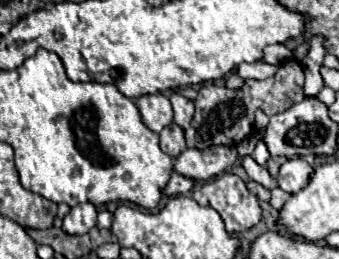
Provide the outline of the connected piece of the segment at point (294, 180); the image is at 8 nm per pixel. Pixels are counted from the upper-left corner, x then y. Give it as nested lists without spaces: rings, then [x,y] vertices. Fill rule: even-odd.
[[[304,159],[286,161],[278,171],[280,189],[284,189],[288,193],[298,193],[300,189],[304,189],[310,183],[312,173],[314,173],[314,167],[310,163],[306,163]]]

